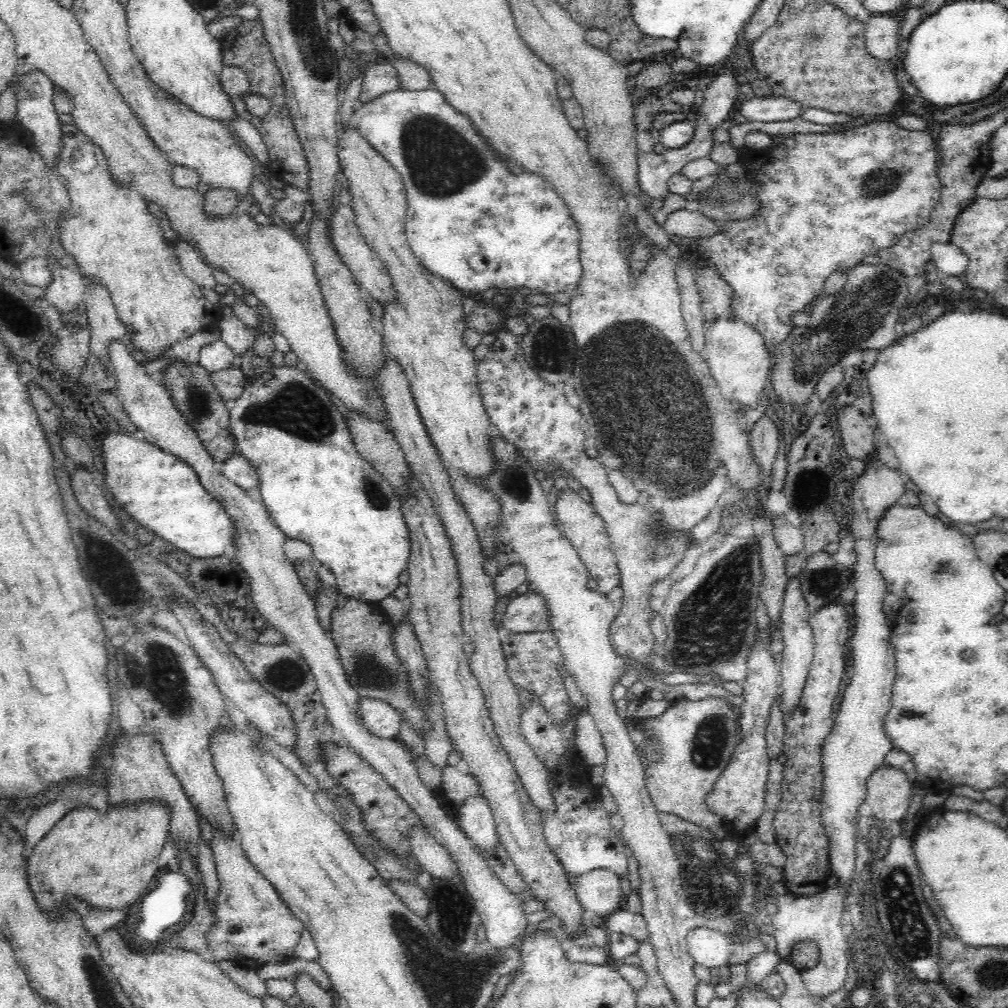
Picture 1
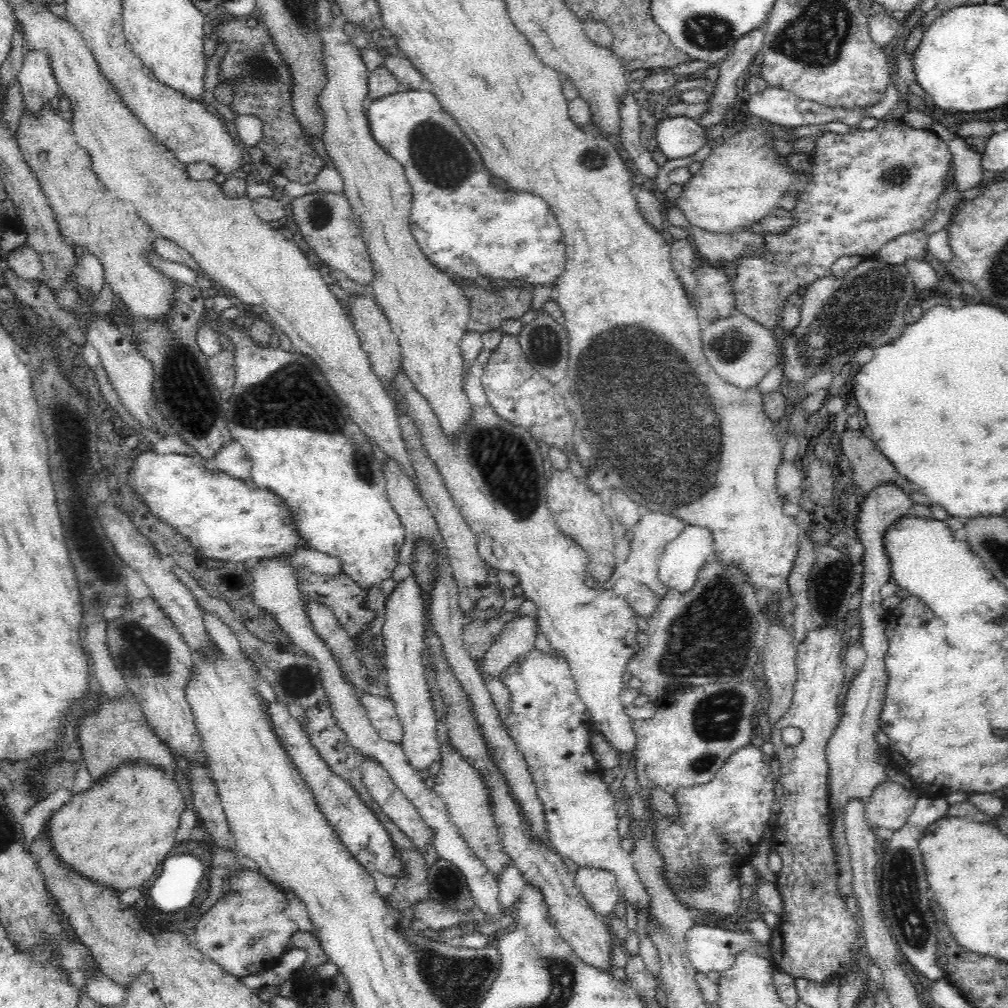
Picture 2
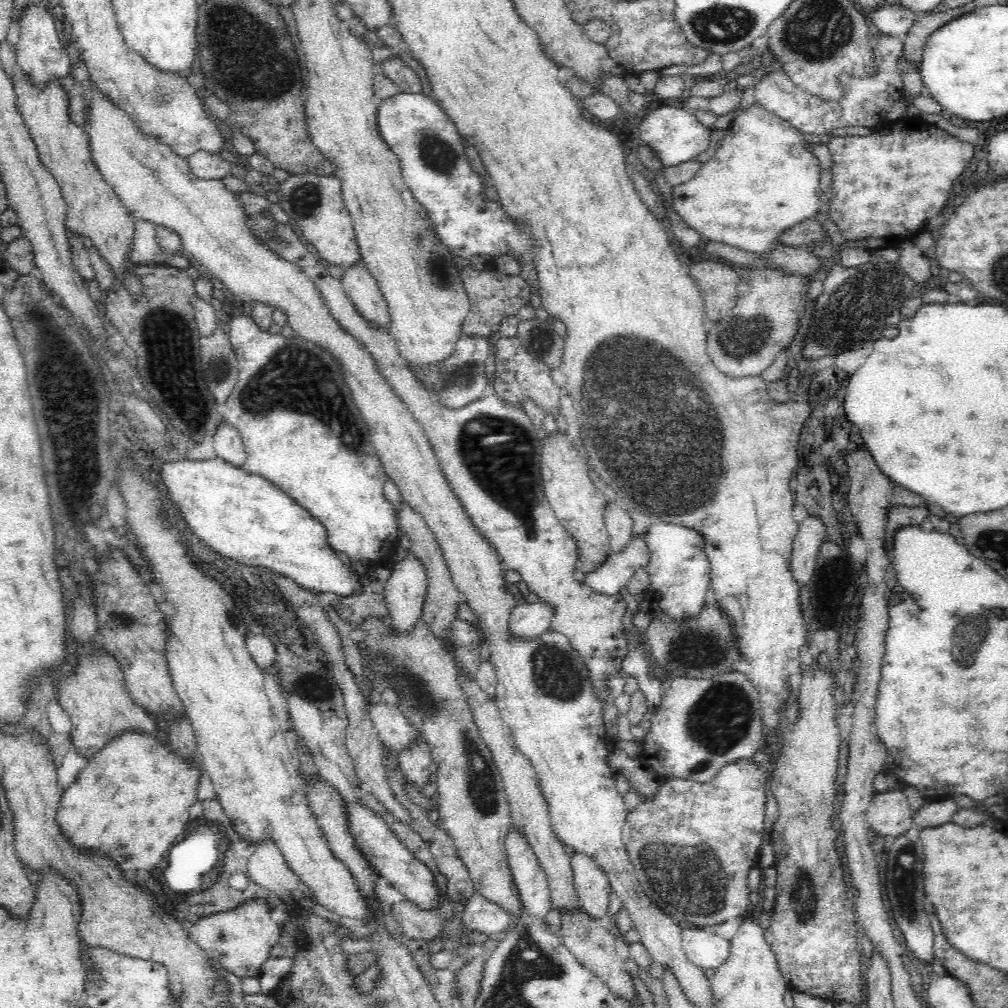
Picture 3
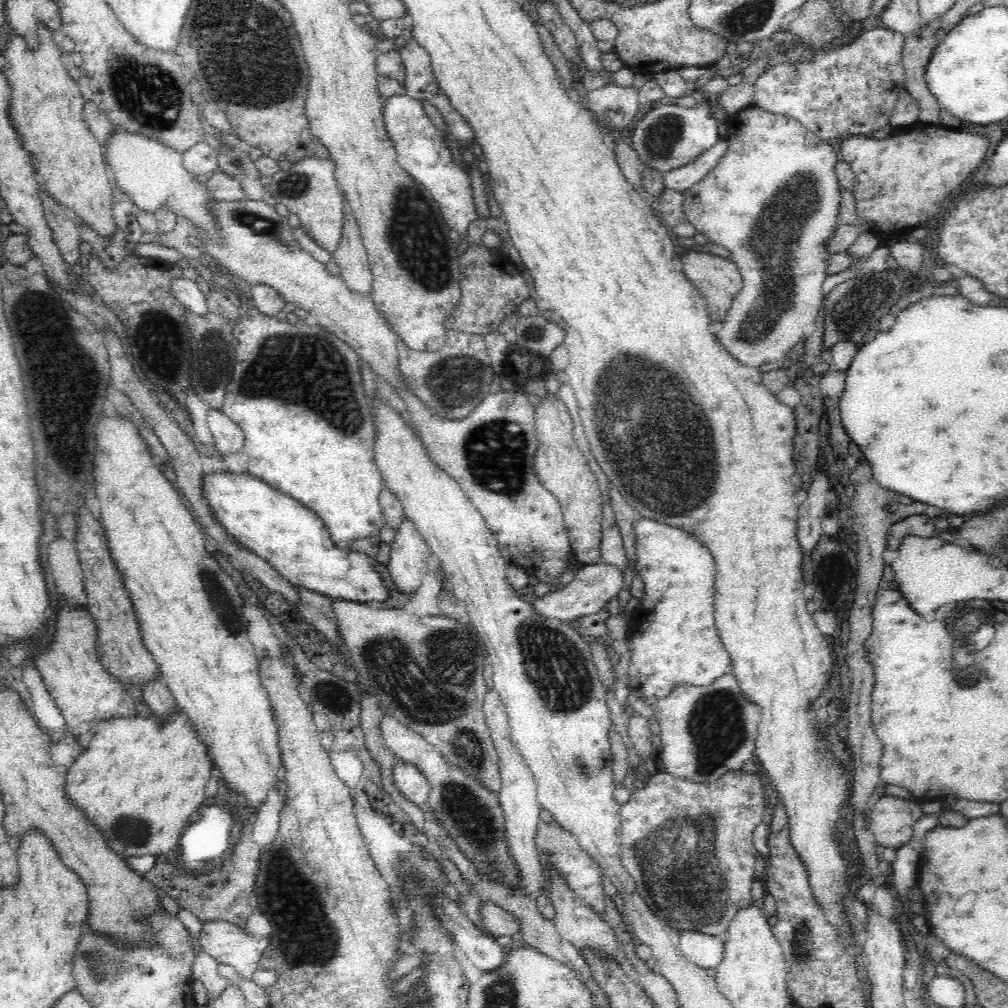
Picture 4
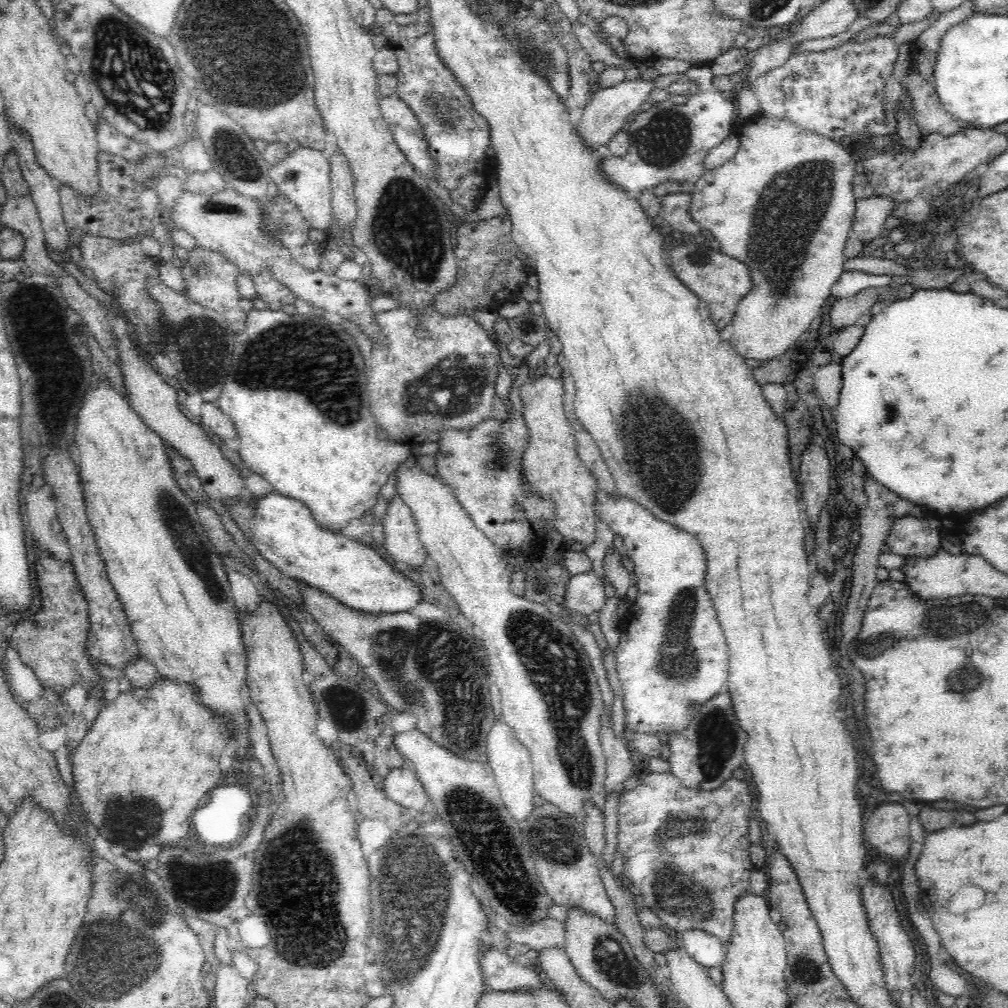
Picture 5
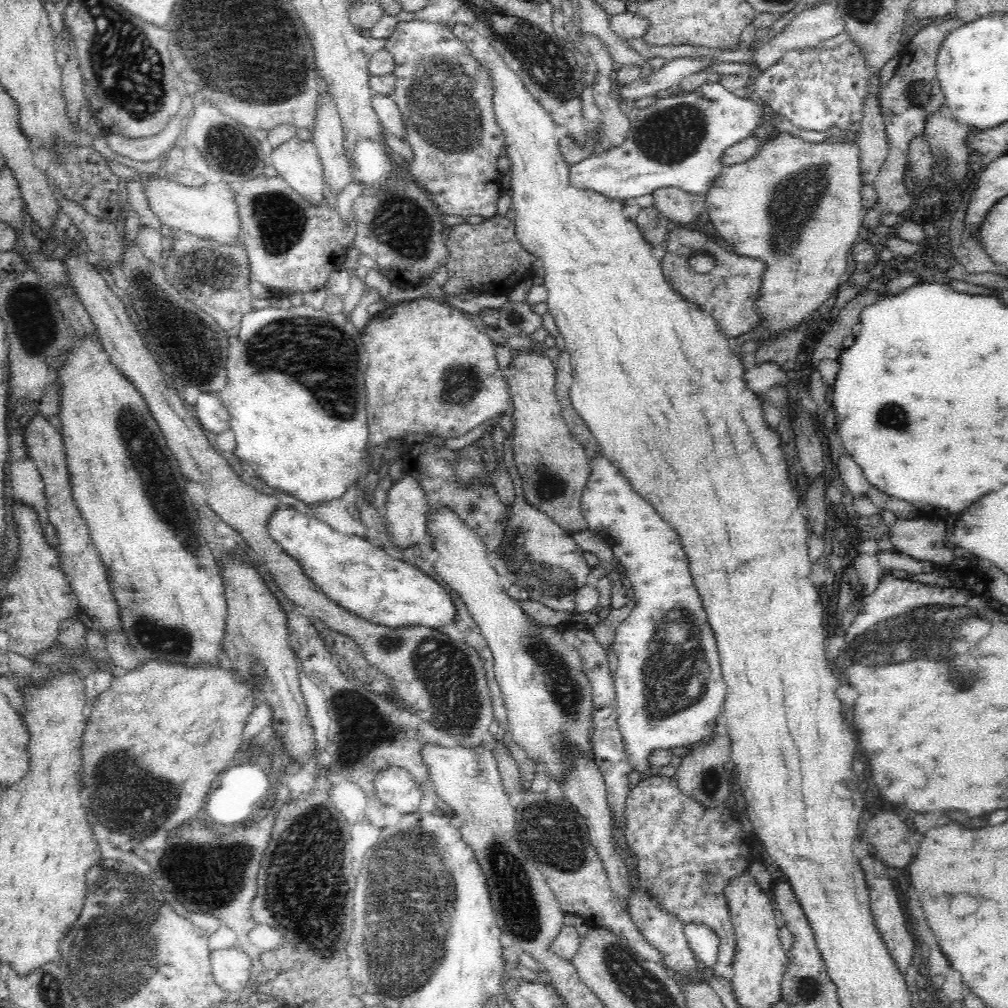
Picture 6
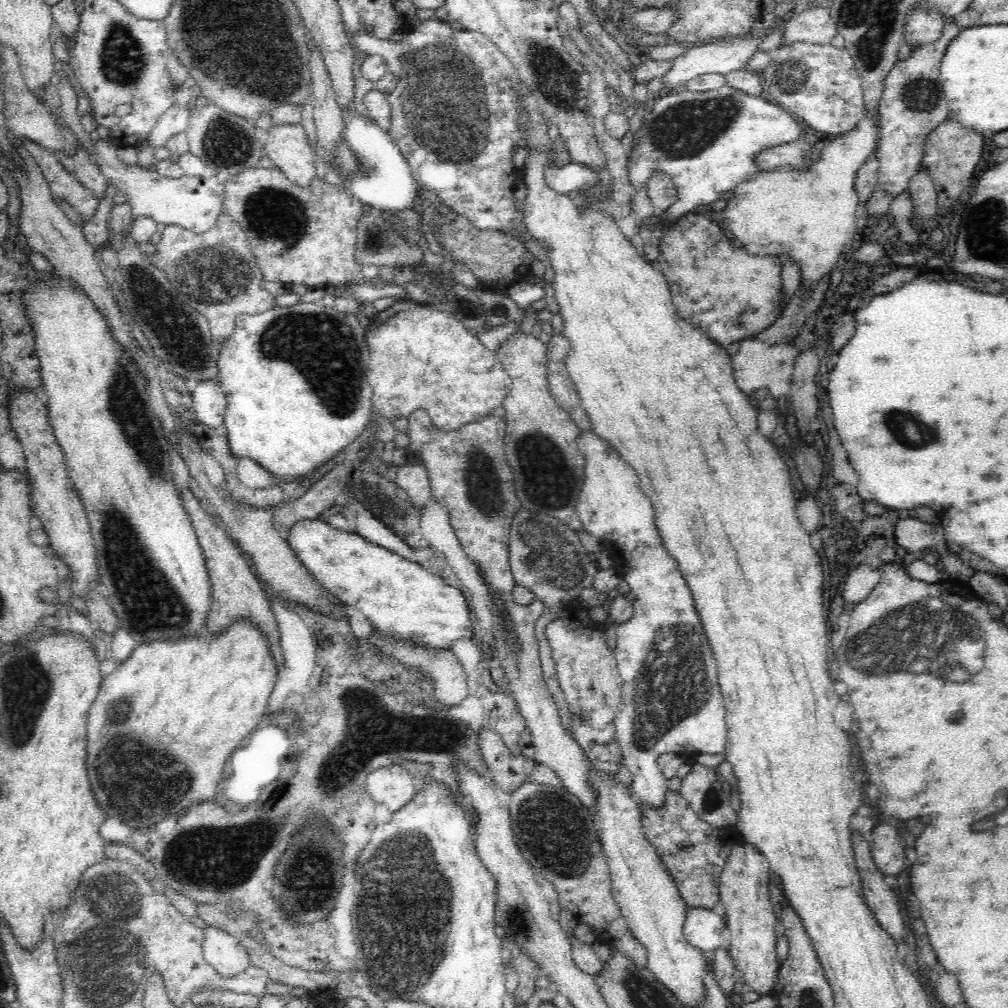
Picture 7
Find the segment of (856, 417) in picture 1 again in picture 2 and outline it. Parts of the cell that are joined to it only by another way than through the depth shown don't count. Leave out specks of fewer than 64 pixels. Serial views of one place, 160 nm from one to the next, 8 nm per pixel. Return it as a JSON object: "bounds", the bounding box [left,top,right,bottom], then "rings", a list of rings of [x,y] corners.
{"bounds":[840,429,918,498],"rings":[[[846,429],[840,443],[842,451],[854,470],[854,485],[862,490],[862,496],[866,496],[866,492],[870,492],[872,488],[884,482],[893,482],[907,494],[915,498],[918,496],[908,490],[910,484],[907,484],[906,479],[894,471],[892,464],[875,447],[867,431]]]}

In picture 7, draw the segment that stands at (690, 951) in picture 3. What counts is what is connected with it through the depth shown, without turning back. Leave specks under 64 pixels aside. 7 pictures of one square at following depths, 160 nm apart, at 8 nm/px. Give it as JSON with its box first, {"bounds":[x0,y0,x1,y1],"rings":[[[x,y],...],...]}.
{"bounds":[683,908,722,953],"rings":[[[691,908],[687,910],[683,926],[685,940],[702,953],[716,952],[721,946],[722,918],[710,909]]]}

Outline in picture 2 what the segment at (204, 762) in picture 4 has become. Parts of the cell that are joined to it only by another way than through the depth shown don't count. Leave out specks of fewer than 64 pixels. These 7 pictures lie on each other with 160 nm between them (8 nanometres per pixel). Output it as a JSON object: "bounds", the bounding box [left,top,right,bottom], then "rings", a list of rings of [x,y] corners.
{"bounds":[45,763,184,893],"rings":[[[130,763],[130,766],[122,764],[120,768],[106,775],[104,780],[94,784],[88,792],[78,794],[77,786],[70,802],[52,815],[45,834],[46,839],[50,840],[54,855],[64,860],[68,867],[74,864],[75,872],[82,872],[82,876],[94,876],[94,880],[98,880],[96,884],[122,893],[129,889],[144,891],[144,888],[147,888],[153,878],[158,875],[164,859],[173,851],[174,838],[176,838],[180,814],[183,811],[184,798],[176,782],[170,780],[162,768],[156,768],[150,764],[144,766],[144,763]]]}

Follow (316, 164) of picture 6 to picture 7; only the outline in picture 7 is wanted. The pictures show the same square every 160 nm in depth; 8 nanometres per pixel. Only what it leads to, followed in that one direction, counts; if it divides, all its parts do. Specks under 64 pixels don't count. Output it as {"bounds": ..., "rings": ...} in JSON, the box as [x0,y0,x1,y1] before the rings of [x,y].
{"bounds":[263,124,316,187],"rings":[[[301,124],[273,126],[263,150],[292,183],[307,187],[316,177],[315,151]]]}

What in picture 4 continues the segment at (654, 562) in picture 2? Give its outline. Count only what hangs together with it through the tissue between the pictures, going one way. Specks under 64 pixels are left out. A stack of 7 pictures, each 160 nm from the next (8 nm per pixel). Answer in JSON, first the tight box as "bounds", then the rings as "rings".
{"bounds":[534,562,623,622],"rings":[[[602,562],[591,565],[577,566],[577,574],[566,586],[557,591],[550,591],[540,598],[535,598],[534,611],[548,619],[558,619],[569,622],[572,618],[594,614],[611,598],[619,596],[623,585],[623,572],[612,564]]]}

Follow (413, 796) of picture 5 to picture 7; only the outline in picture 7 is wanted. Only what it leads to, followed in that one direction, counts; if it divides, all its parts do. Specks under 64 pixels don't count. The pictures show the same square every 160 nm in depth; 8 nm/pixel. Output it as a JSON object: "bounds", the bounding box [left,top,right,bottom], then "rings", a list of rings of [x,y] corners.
{"bounds":[366,765,414,812],"rings":[[[389,765],[370,772],[366,780],[369,795],[378,804],[386,804],[390,812],[398,812],[414,796],[414,780],[401,765]]]}

